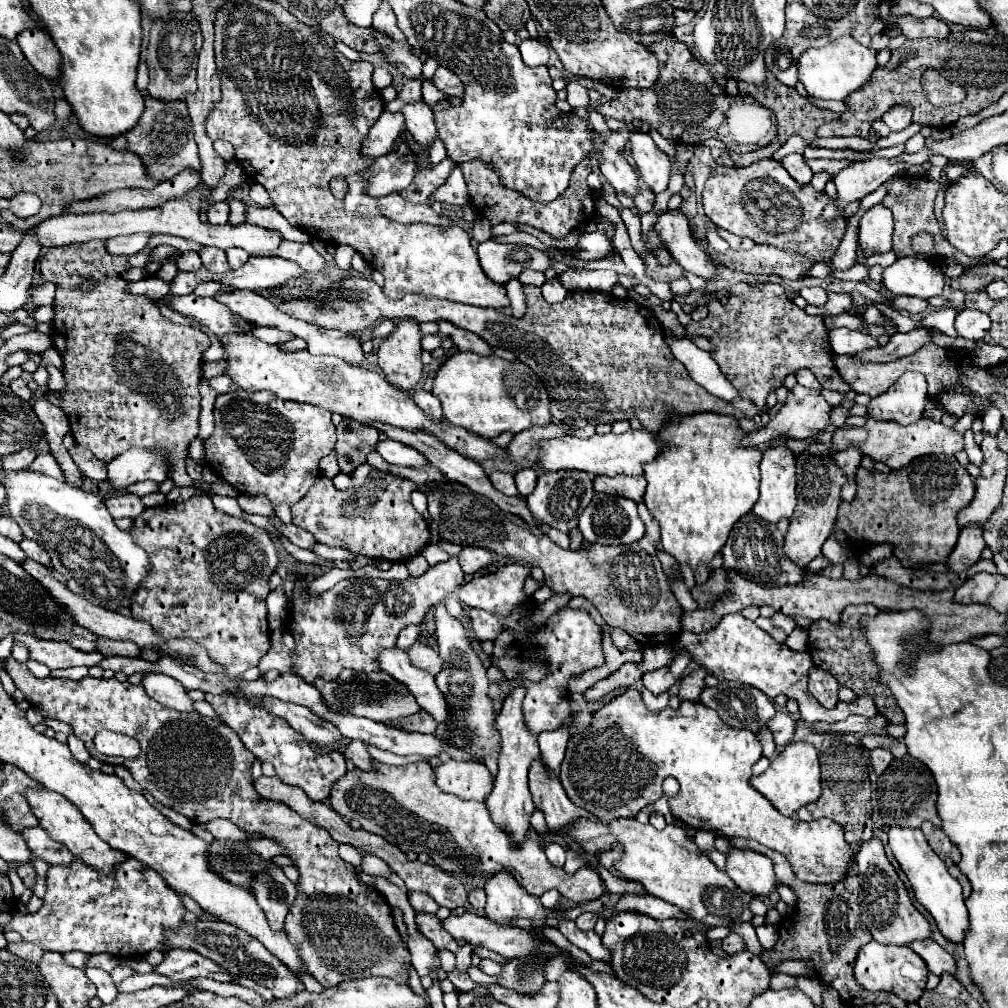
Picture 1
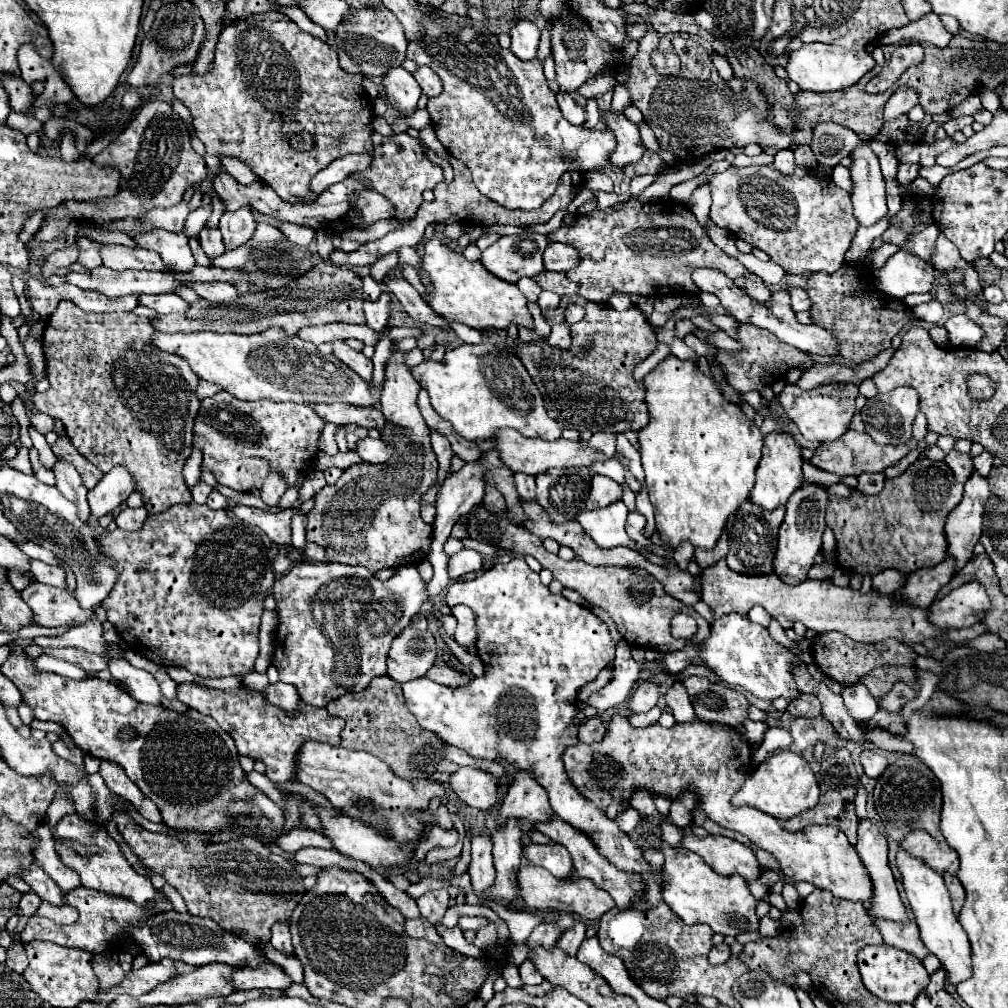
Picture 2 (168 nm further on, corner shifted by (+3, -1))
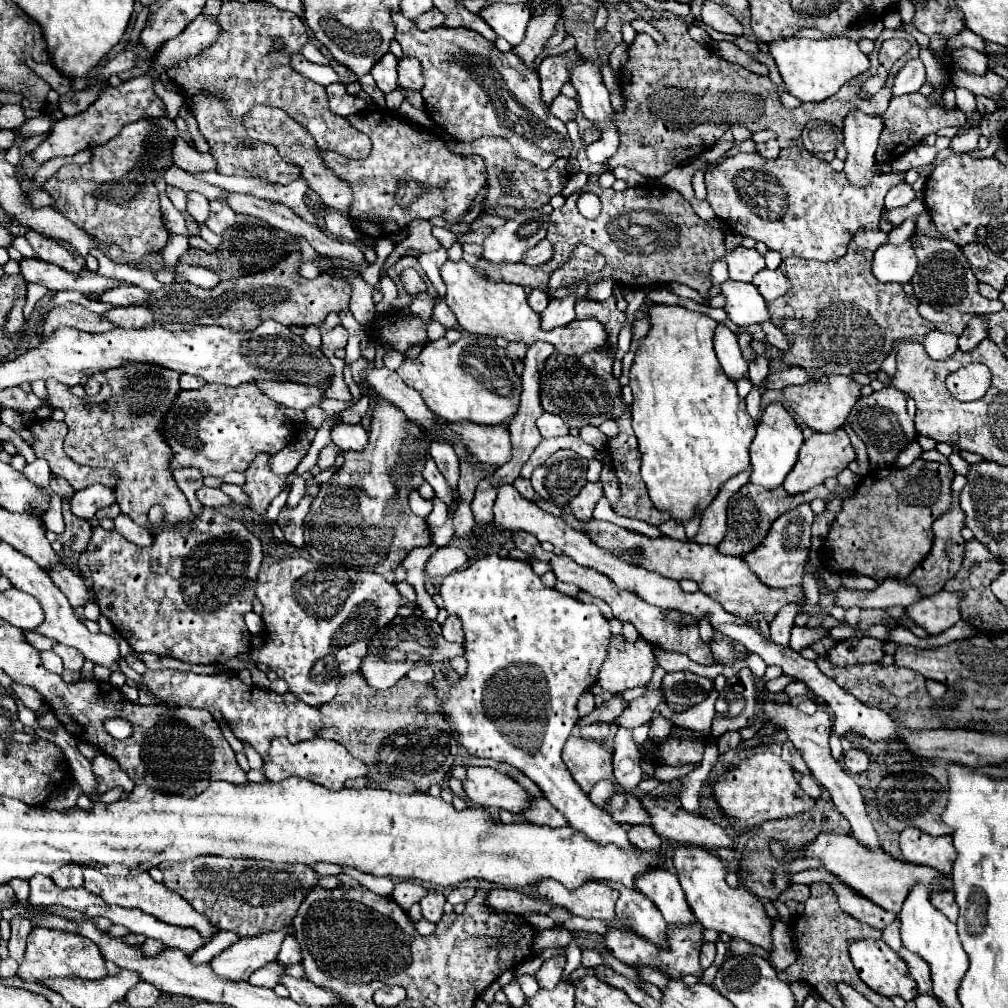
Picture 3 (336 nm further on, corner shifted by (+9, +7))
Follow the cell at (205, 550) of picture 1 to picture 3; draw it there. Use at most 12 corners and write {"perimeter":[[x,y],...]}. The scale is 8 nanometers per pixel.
{"perimeter":[[202,507],[150,547],[92,529],[78,567],[136,653],[250,651],[260,539]]}

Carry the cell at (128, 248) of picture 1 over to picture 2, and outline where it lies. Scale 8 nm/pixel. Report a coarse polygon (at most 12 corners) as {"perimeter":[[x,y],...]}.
{"perimeter":[[76,239],[78,263],[100,267],[100,243]]}

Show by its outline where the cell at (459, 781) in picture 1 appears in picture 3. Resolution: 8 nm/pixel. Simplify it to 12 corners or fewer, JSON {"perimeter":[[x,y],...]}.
{"perimeter":[[468,767],[462,787],[480,807],[520,813],[530,795],[492,767]]}

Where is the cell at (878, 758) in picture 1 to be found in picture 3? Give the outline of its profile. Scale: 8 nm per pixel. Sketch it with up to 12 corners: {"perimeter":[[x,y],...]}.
{"perimeter":[[848,749],[844,765],[852,773],[864,773],[870,755],[864,749]]}

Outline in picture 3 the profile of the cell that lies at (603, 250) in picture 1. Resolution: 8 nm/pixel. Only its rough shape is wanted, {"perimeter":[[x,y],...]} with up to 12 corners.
{"perimeter":[[548,239],[528,251],[524,263],[540,265],[552,257],[552,245]]}

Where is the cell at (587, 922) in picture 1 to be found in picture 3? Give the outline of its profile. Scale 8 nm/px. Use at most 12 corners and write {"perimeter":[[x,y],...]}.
{"perimeter":[[566,949],[544,961],[536,973],[540,987],[552,989],[566,965]]}

